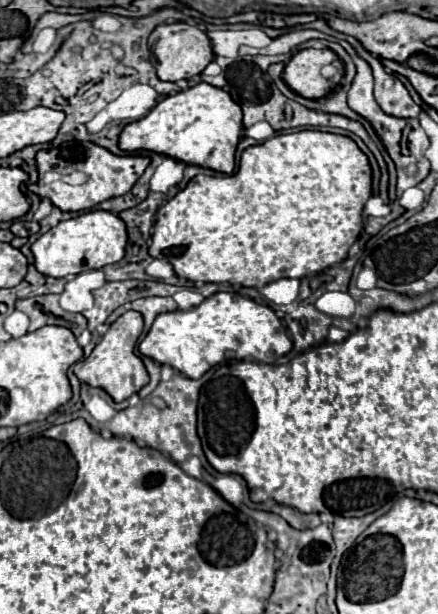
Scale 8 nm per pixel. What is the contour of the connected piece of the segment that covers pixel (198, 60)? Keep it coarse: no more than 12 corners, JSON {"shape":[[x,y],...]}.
{"shape":[[158,25],[150,49],[162,81],[190,79],[214,59],[208,35]]}

